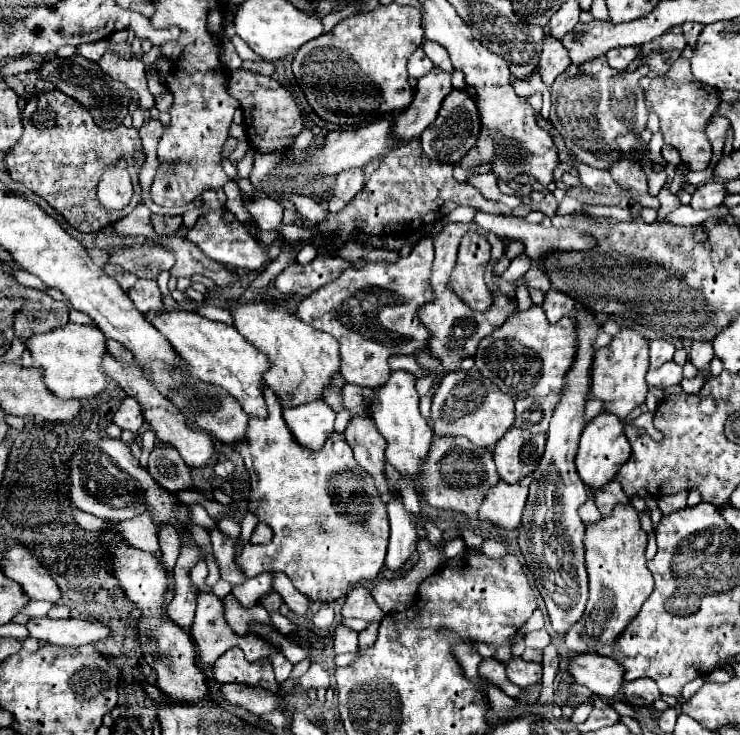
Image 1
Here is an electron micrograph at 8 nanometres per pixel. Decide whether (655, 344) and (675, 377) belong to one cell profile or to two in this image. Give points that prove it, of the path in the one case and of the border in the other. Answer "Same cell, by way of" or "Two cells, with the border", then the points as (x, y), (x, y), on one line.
Two cells, with the border (650, 368), (662, 367), (665, 363), (668, 363), (669, 361), (673, 360)

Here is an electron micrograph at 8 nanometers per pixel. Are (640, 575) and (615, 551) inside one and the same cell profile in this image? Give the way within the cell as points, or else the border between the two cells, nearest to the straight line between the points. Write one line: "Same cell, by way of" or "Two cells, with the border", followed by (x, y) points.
Same cell, by way of (617, 574)

